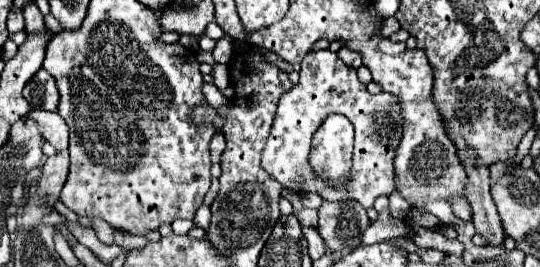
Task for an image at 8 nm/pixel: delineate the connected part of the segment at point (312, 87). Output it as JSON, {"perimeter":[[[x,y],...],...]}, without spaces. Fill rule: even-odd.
{"perimeter":[[[320,50],[320,52],[308,52],[306,58],[302,60],[302,70],[300,70],[300,82],[294,84],[288,92],[282,94],[278,102],[278,112],[266,142],[266,148],[262,152],[262,168],[278,180],[284,188],[290,188],[292,192],[318,192],[324,200],[358,200],[364,208],[370,208],[378,196],[390,196],[396,188],[394,184],[394,146],[400,140],[400,106],[396,106],[396,98],[390,94],[370,94],[364,84],[356,78],[356,70],[350,66],[344,66],[340,62],[336,52],[330,50]],[[330,114],[346,114],[348,120],[352,120],[356,136],[354,136],[354,160],[352,160],[352,170],[350,178],[344,184],[344,188],[332,188],[326,186],[328,182],[316,180],[318,174],[310,166],[310,142],[314,132],[322,126],[324,118]]]}

